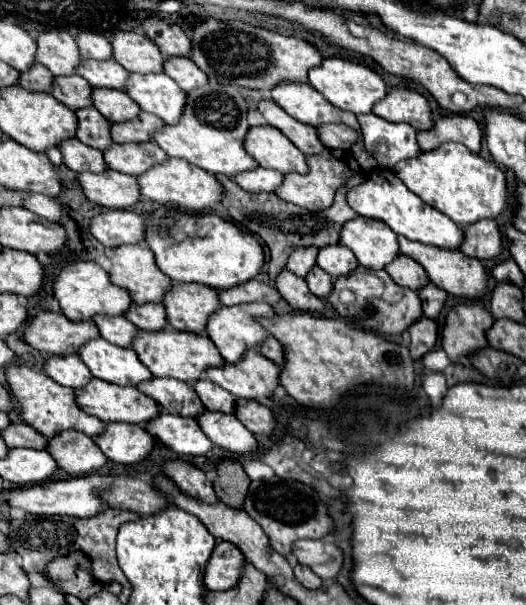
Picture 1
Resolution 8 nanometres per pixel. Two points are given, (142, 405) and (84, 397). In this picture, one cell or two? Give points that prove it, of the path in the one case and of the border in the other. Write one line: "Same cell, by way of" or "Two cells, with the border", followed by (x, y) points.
Same cell, by way of (140, 415)

